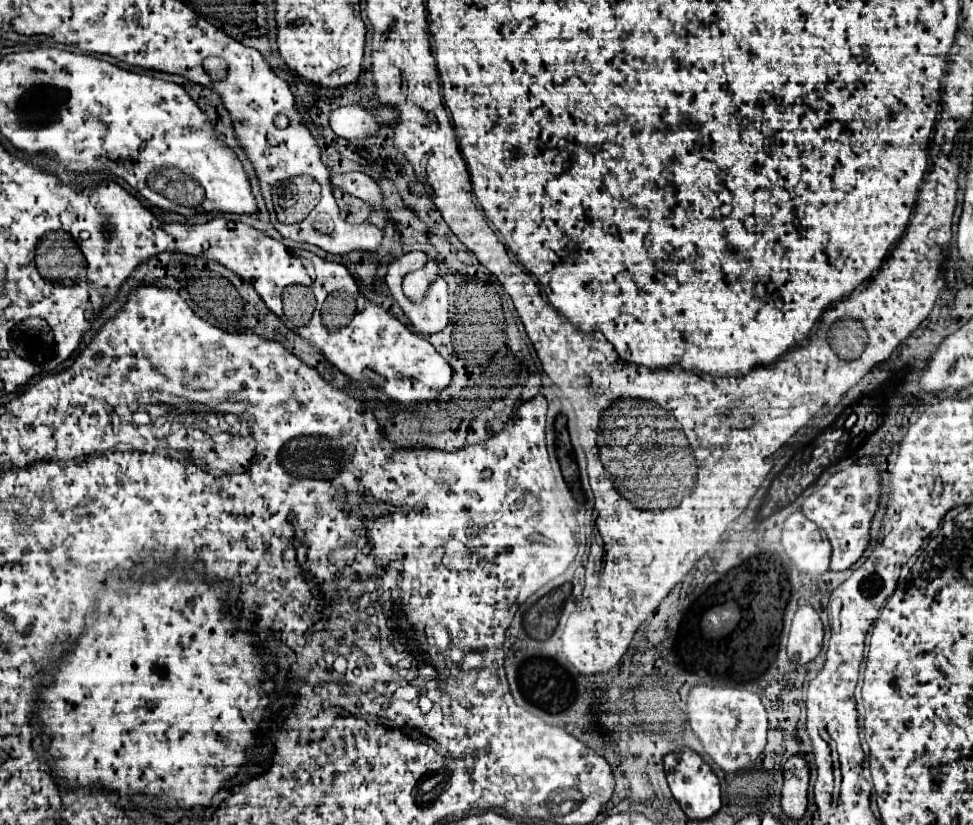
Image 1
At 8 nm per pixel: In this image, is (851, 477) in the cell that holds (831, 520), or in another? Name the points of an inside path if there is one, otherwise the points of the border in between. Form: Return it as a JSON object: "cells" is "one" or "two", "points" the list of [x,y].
{"cells":"one","points":[[846,518],[857,502]]}

